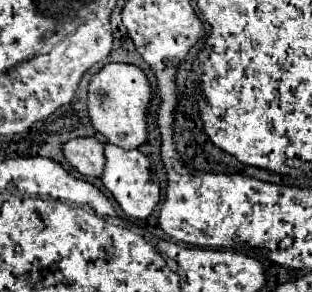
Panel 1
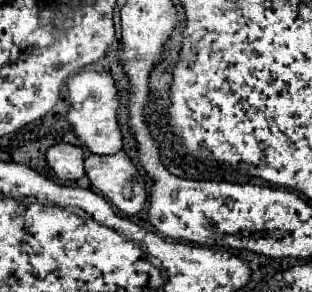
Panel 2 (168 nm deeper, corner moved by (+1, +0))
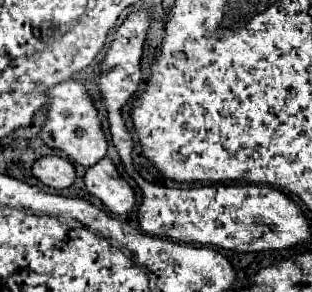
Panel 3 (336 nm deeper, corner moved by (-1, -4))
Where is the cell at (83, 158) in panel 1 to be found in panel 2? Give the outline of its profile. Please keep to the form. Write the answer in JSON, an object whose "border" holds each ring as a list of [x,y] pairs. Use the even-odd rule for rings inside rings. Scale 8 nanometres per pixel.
{"border":[[[60,142],[46,150],[46,162],[60,180],[78,180],[84,176],[84,154],[78,146]]]}

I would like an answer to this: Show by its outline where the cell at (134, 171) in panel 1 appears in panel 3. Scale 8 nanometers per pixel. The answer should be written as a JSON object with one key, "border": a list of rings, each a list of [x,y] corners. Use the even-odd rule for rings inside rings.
{"border":[[[108,156],[86,170],[84,184],[112,214],[128,214],[134,208],[136,194]]]}

